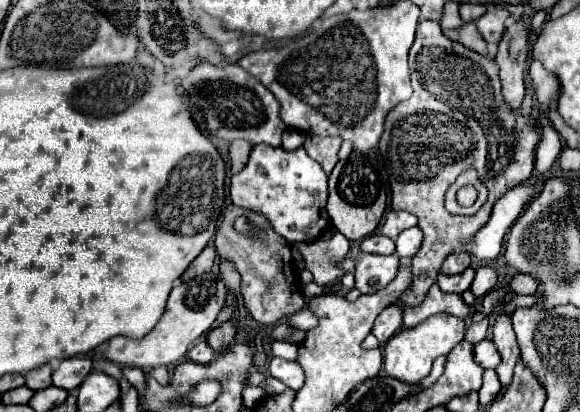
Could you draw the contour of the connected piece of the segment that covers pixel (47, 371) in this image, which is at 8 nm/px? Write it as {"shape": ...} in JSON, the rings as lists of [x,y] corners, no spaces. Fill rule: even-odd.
{"shape":[[[45,364],[45,366],[29,370],[25,374],[25,386],[31,390],[41,390],[41,388],[51,386],[51,366]]]}

